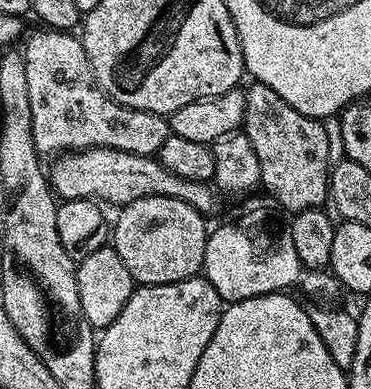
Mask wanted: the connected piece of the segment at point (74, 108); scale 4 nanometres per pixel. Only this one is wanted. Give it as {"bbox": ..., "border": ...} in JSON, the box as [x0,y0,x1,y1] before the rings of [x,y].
{"bbox":[21,30,169,158],"border":[[[39,30],[21,48],[29,85],[29,110],[35,149],[43,158],[85,148],[112,148],[129,154],[155,156],[165,146],[169,124],[156,112],[130,108],[108,96],[95,80],[85,46],[67,30]]]}

